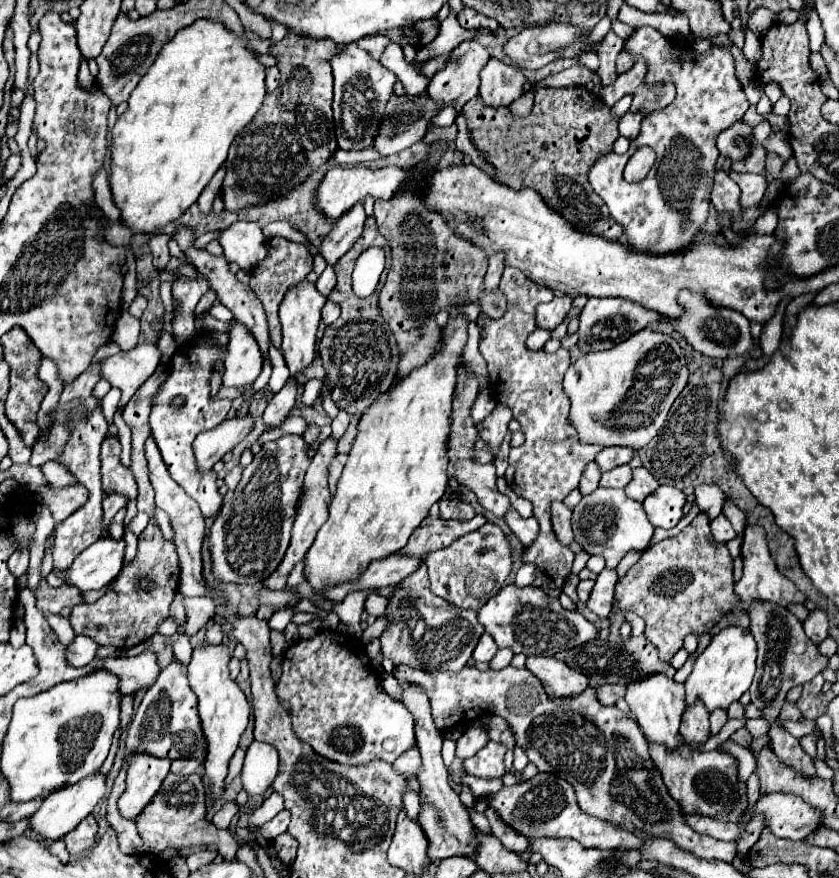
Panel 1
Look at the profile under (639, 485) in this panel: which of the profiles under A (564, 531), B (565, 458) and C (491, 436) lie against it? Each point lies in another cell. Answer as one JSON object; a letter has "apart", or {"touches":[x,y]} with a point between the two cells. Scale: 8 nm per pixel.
{"A":"apart","B":"apart","C":"apart"}

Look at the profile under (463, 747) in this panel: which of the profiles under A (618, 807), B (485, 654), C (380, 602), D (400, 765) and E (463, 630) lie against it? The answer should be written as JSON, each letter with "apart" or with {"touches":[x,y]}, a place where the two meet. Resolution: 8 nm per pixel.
{"A":{"touches":[473,720]},"B":"apart","C":"apart","D":"apart","E":"apart"}

